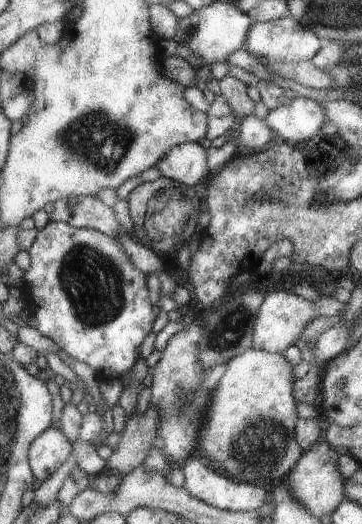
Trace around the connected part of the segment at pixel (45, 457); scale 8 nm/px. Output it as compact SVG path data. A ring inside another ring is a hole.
M53 428L43 431L30 446L30 467L35 473L35 479L45 482L59 470L59 467L69 459L73 442L61 429Z

